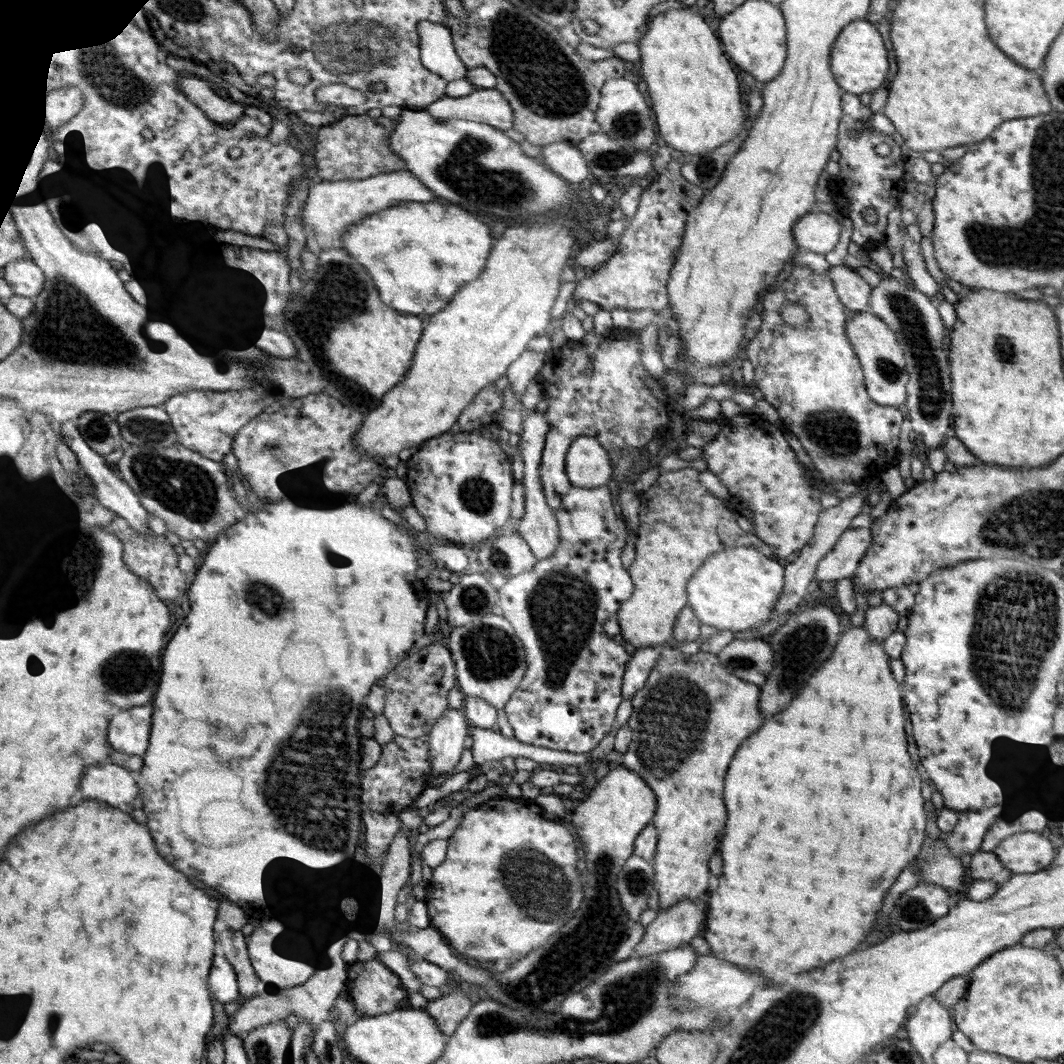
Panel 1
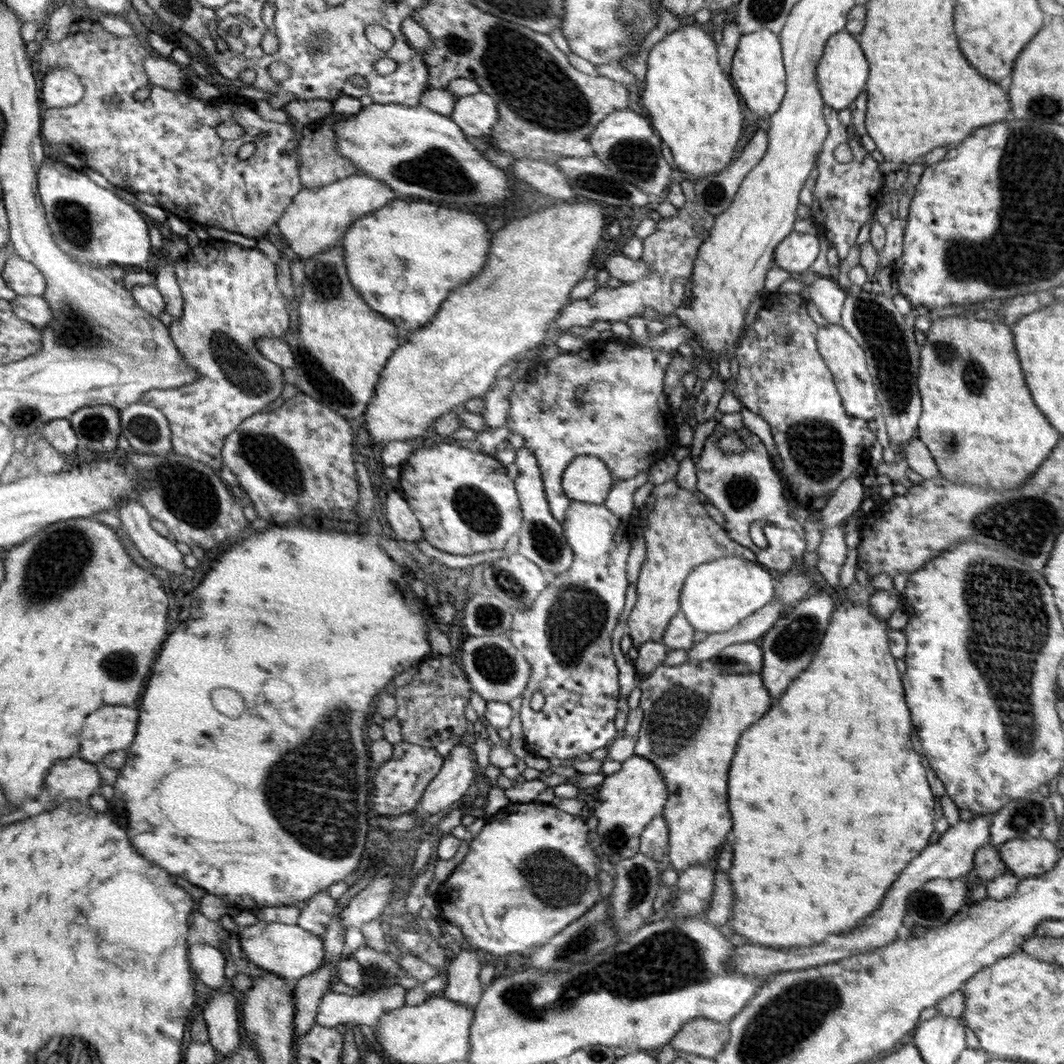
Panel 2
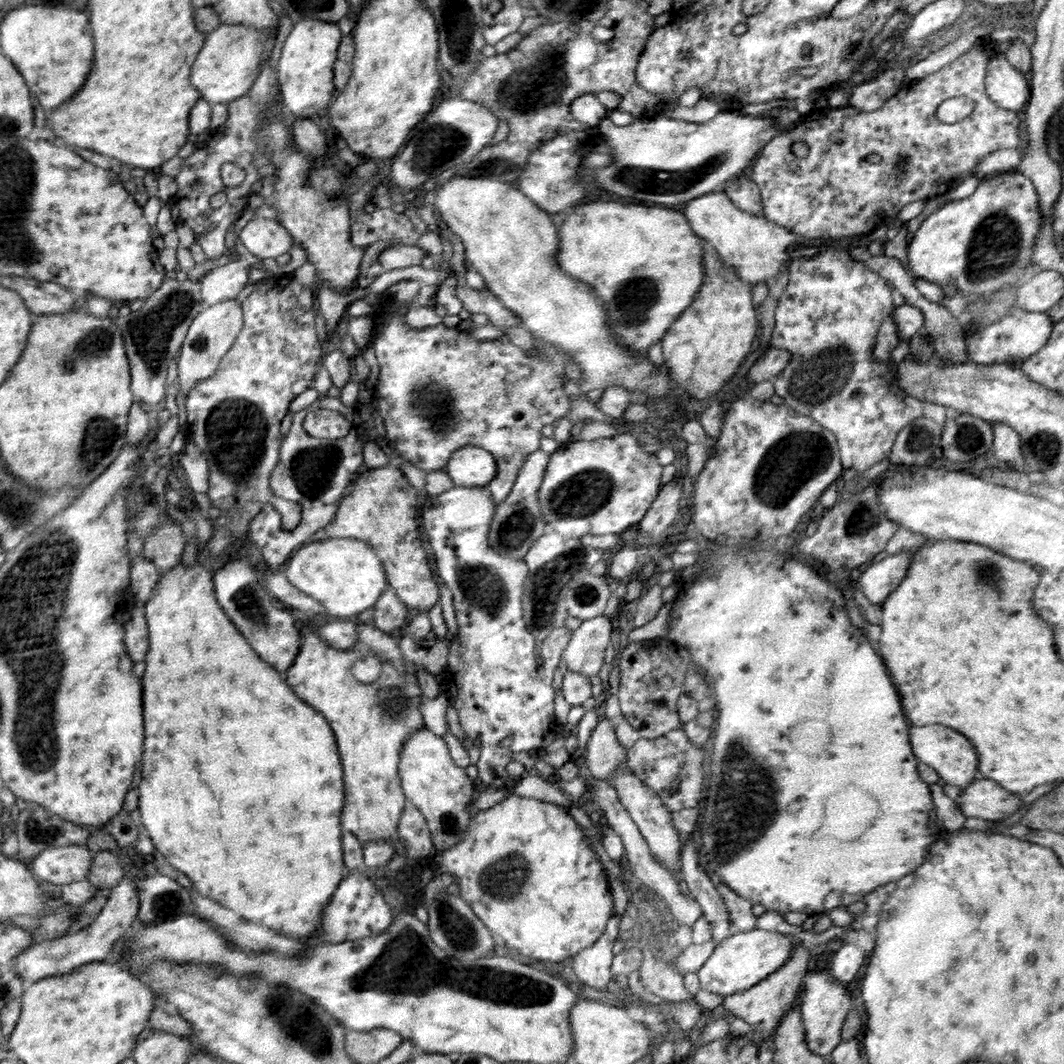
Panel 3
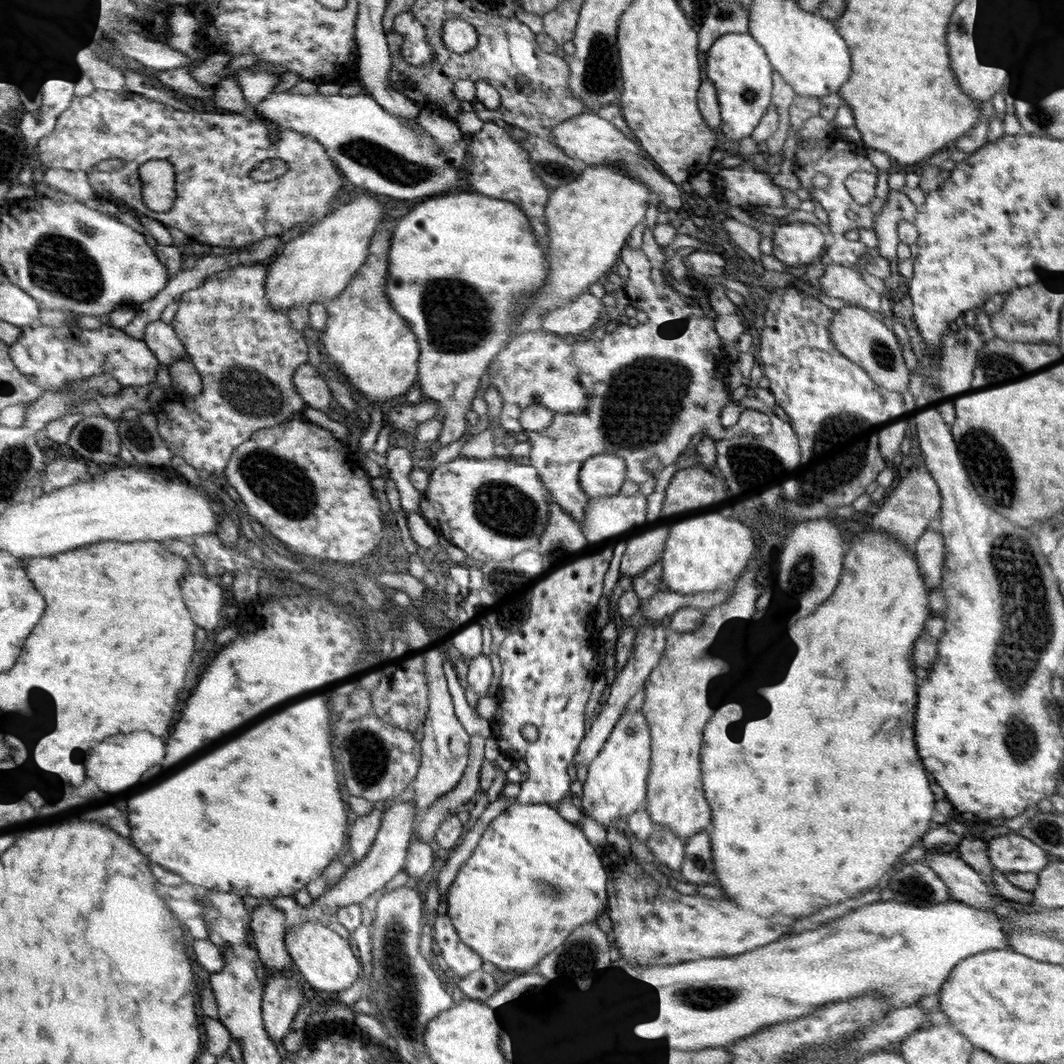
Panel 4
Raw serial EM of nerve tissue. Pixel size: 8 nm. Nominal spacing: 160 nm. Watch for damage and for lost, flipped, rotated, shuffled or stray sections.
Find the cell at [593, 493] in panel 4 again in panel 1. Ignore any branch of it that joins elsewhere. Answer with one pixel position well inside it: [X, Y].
[587, 465]

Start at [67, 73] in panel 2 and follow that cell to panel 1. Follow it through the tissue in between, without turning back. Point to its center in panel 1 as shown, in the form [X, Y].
[60, 105]

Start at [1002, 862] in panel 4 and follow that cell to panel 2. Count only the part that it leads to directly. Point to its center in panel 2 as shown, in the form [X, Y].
[1023, 858]

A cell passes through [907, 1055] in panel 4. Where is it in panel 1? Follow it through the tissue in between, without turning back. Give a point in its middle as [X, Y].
[931, 1027]

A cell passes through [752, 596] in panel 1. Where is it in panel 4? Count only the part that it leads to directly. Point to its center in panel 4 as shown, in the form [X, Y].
[700, 551]

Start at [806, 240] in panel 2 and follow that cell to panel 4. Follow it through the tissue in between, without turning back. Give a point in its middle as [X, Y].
[798, 243]

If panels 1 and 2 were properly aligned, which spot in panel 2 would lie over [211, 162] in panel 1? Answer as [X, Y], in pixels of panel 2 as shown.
[201, 158]

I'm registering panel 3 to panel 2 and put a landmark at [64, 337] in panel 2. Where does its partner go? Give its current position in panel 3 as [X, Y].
[1005, 351]

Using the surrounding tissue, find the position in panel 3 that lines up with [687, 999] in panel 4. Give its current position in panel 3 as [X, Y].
[364, 982]

